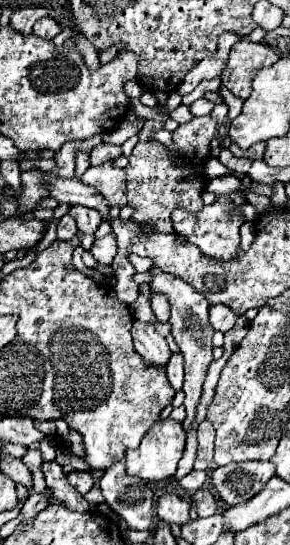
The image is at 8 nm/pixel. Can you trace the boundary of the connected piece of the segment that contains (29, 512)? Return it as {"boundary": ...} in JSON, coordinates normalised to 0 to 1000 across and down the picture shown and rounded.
{"boundary":[[[138,905],[138,908],[103,908],[97,919],[83,923],[76,930],[76,956],[69,963],[90,963],[117,952],[124,941],[138,941],[138,934],[152,934],[166,927],[166,908],[159,905]]]}

